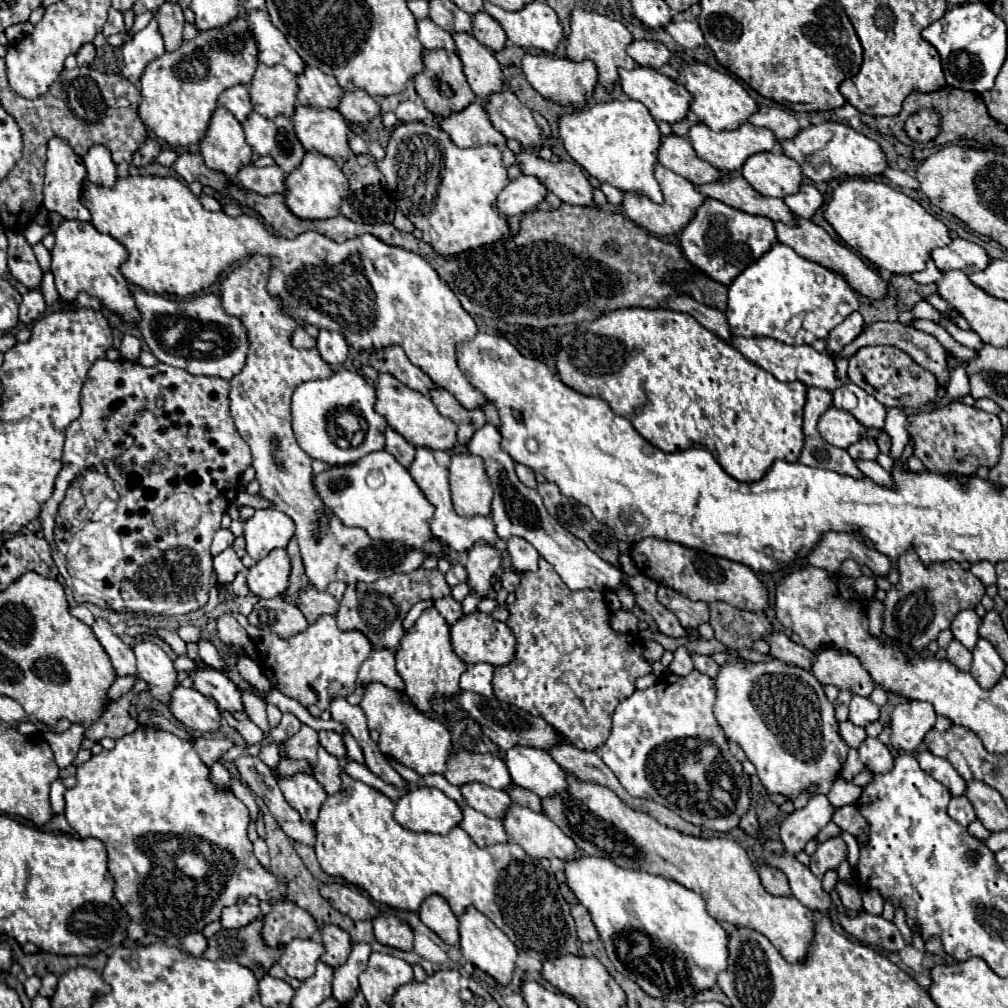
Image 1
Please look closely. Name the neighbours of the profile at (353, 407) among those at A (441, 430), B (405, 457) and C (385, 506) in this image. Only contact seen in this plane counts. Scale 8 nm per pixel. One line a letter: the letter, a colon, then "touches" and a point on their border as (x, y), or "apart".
A: touches (375, 408)
B: touches (384, 438)
C: touches (370, 453)

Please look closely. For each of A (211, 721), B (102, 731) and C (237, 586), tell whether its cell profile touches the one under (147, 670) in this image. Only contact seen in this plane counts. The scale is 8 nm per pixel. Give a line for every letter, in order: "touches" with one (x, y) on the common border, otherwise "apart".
A: touches (171, 694)
B: touches (144, 681)
C: apart

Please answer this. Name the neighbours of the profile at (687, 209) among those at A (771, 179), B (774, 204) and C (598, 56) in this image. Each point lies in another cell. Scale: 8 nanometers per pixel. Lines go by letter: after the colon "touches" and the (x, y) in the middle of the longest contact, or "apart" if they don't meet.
A: apart
B: touches (701, 192)
C: apart

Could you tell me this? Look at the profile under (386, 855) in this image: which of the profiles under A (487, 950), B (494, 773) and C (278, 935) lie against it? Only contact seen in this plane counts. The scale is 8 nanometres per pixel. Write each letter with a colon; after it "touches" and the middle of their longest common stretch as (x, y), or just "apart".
A: touches (493, 923)
B: apart
C: apart

